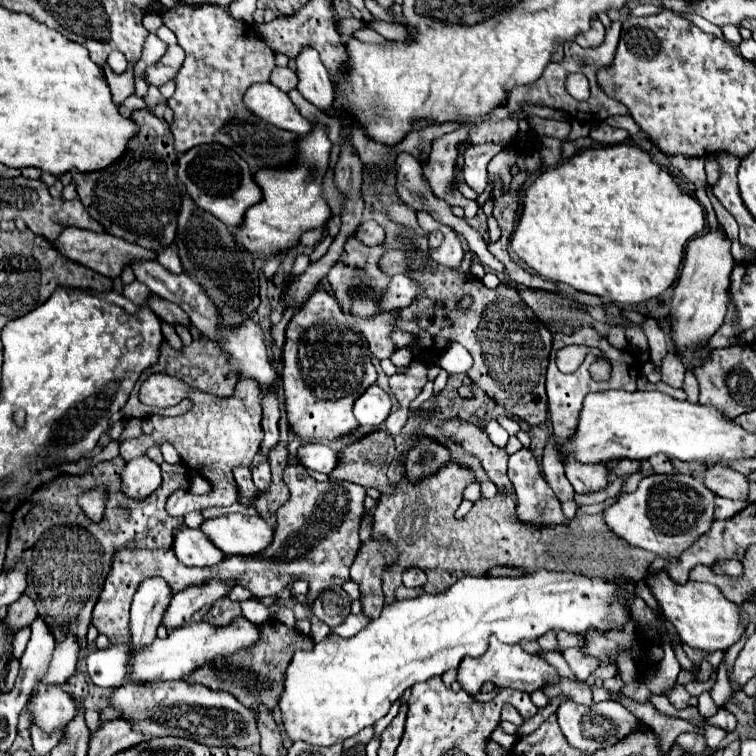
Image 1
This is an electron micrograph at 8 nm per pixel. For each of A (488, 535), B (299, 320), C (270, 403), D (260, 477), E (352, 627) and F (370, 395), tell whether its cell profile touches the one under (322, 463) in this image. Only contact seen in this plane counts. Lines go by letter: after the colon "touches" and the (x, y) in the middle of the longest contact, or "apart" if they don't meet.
A: touches (336, 465)
B: touches (311, 442)
C: apart
D: apart
E: apart
F: apart

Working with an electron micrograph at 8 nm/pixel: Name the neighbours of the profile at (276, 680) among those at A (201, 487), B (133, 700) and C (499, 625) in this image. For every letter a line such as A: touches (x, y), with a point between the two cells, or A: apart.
A: apart
B: touches (220, 690)
C: touches (287, 668)

